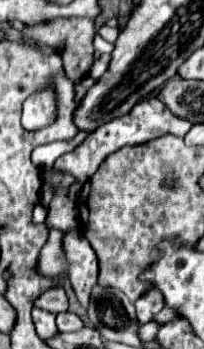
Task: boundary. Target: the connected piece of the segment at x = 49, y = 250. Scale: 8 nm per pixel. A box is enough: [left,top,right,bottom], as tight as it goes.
[39,227,69,277]

